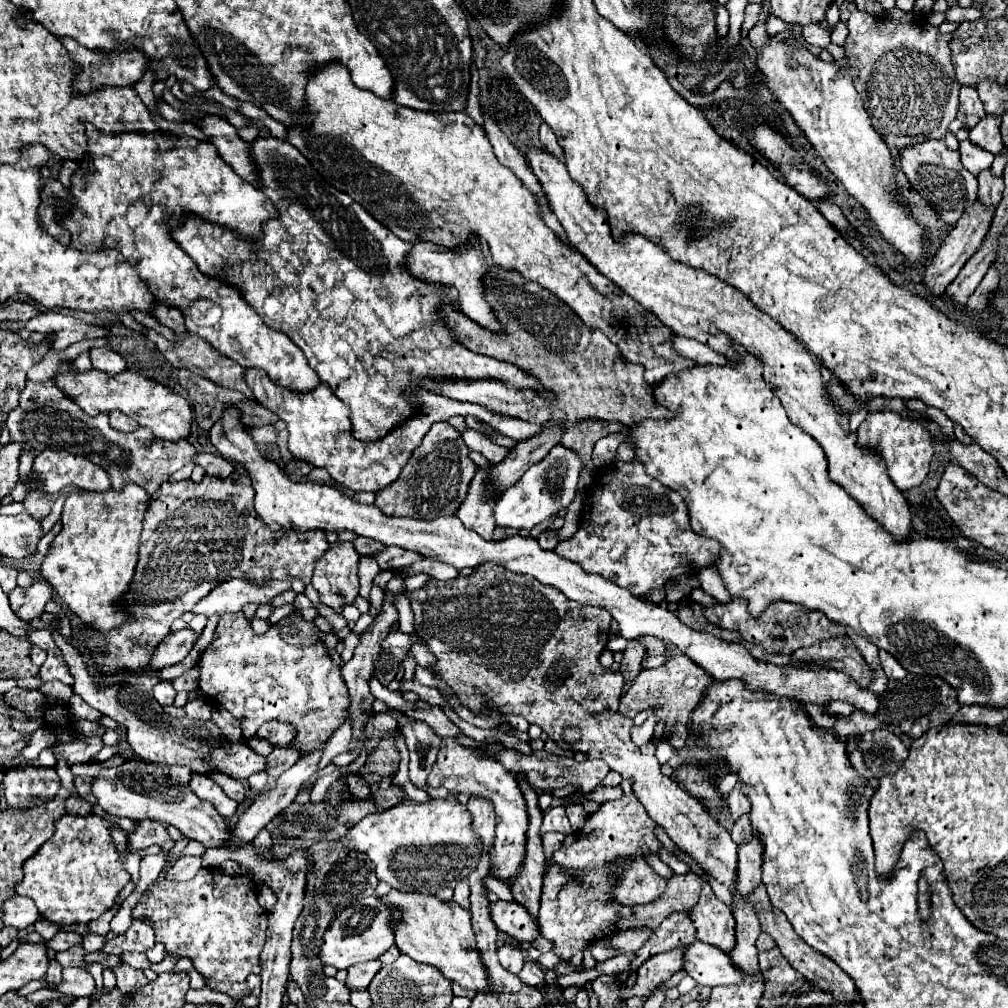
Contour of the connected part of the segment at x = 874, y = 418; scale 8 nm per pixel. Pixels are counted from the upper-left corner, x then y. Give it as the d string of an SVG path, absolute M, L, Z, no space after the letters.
M890 409L870 413L858 427L858 443L878 449L880 455L884 457L888 465L888 475L894 481L894 485L904 491L910 487L916 487L924 481L928 473L928 465L934 455L934 437L932 433L914 417L910 419L908 415L902 417Z

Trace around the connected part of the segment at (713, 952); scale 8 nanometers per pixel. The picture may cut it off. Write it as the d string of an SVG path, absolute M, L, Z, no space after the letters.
M694 941L682 947L684 971L700 985L718 987L740 983L740 971L732 967L732 961L724 951L708 943Z

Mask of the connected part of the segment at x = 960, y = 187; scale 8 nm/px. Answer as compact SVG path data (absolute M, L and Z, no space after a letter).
M932 139L904 147L900 151L900 161L902 161L902 171L906 173L912 187L924 195L924 199L936 209L936 213L946 223L956 223L966 211L966 207L970 207L978 197L976 177L970 171L964 171L964 167L960 167L958 151L950 151L942 139L940 141Z

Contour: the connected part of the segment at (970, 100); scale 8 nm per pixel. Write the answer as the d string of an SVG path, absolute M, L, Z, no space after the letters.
M960 89L960 111L958 111L958 119L970 127L974 127L980 119L986 117L984 105L978 97L976 89Z

